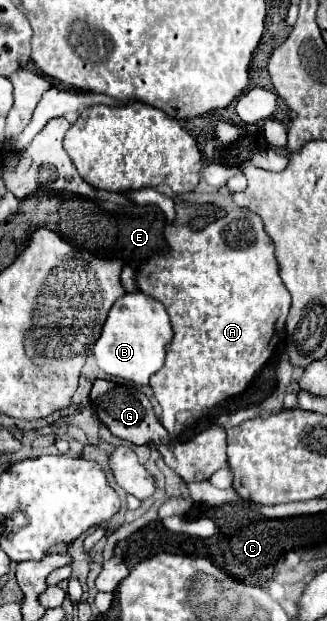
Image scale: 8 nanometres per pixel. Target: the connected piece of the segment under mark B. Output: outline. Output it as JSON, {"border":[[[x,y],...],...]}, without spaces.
{"border":[[[136,291],[122,295],[110,309],[108,319],[102,327],[100,339],[94,343],[94,357],[98,367],[112,375],[132,381],[136,385],[148,385],[148,379],[162,369],[166,347],[170,345],[174,331],[170,327],[170,317],[160,301]]]}

